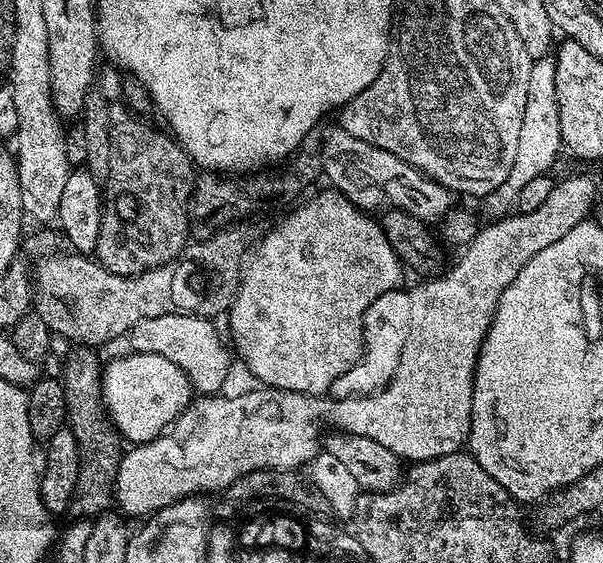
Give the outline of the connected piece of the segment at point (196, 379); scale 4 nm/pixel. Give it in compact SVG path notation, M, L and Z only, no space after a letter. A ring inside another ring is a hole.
M187 313L160 315L156 319L144 319L136 323L136 327L128 334L128 341L134 344L131 346L135 353L164 355L164 359L176 363L176 367L180 367L180 371L188 375L191 386L199 394L214 395L221 390L218 388L225 383L226 376L230 373L231 353L224 337L222 342L222 337L214 324L209 317L197 317Z

